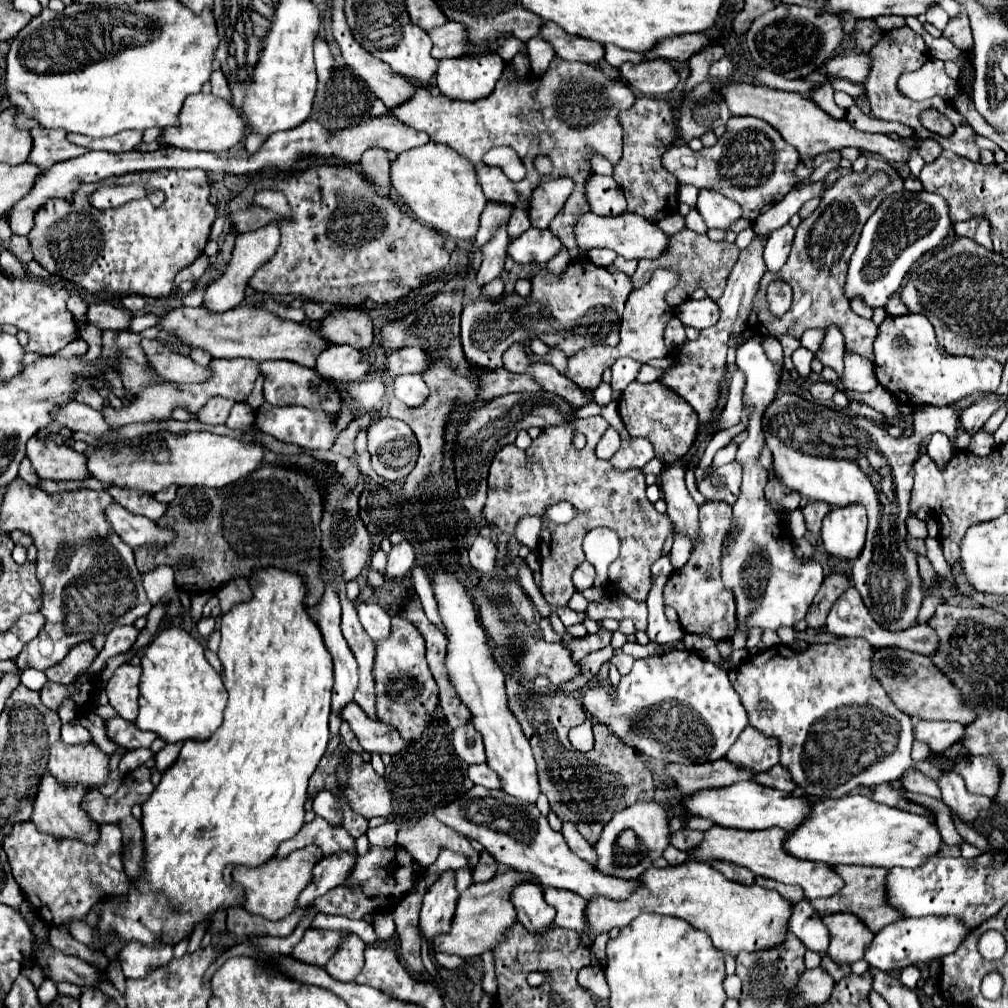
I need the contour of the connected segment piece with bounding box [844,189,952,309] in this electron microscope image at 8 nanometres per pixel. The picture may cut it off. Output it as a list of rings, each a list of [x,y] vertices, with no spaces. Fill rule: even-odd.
[[[900,191],[900,193],[892,193],[888,195],[878,209],[872,213],[872,217],[866,221],[856,253],[852,255],[852,261],[848,265],[848,275],[846,275],[846,283],[844,283],[844,295],[850,299],[860,297],[870,309],[886,309],[886,301],[902,287],[902,279],[908,275],[908,271],[912,269],[912,265],[928,251],[936,249],[938,245],[942,245],[942,241],[950,235],[952,229],[952,221],[950,221],[950,207],[946,203],[944,197],[936,195],[936,193],[928,193],[928,191]]]

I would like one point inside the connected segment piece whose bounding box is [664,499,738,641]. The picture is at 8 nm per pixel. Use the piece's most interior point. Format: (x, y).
(704, 605)

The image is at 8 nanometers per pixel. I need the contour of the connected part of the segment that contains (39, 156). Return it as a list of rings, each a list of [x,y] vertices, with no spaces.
[[[34,127],[30,129],[32,139],[34,139],[34,149],[30,153],[30,159],[34,165],[40,165],[42,169],[48,169],[60,161],[68,161],[74,157],[80,157],[88,153],[88,149],[78,147],[66,139],[64,129],[44,129],[44,127]]]

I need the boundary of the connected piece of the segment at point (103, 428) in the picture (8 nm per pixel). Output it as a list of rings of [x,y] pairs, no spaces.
[[[70,401],[66,407],[56,409],[56,413],[52,413],[54,421],[66,425],[72,431],[82,431],[94,437],[102,437],[104,433],[110,431],[110,425],[106,423],[106,419],[102,417],[100,411],[94,411],[92,407],[78,403],[78,401]]]

